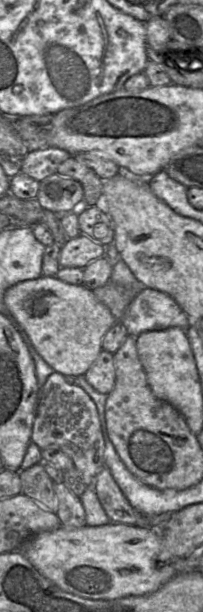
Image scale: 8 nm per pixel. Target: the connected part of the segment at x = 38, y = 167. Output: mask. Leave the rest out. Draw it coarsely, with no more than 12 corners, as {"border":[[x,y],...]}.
{"border":[[55,147],[30,151],[21,172],[40,182],[69,156]]}

